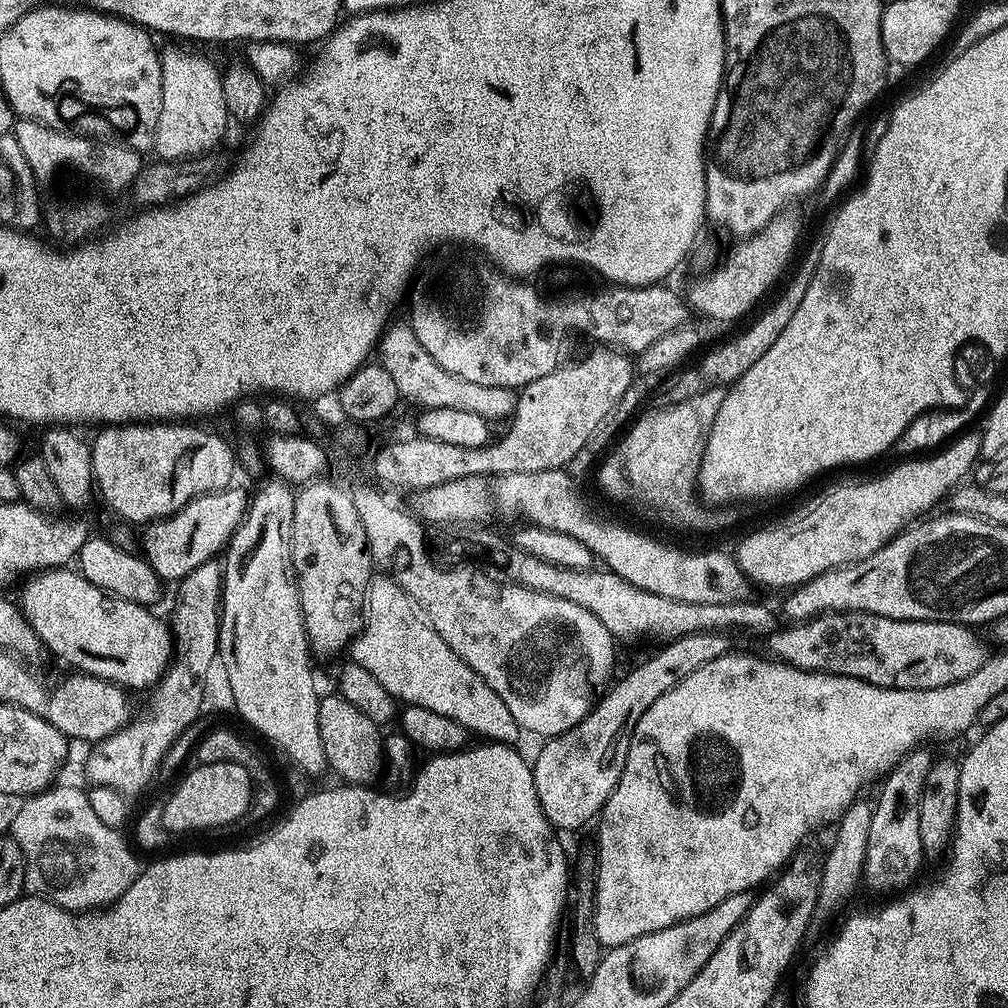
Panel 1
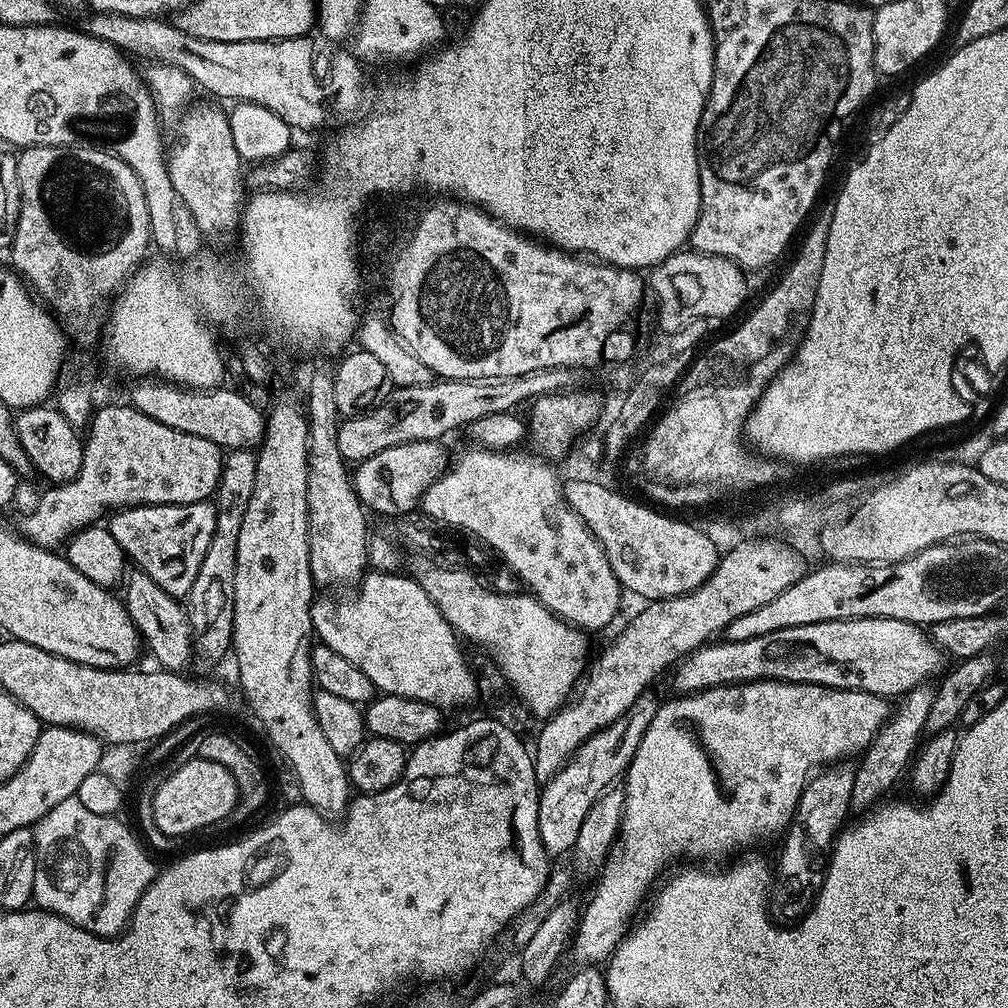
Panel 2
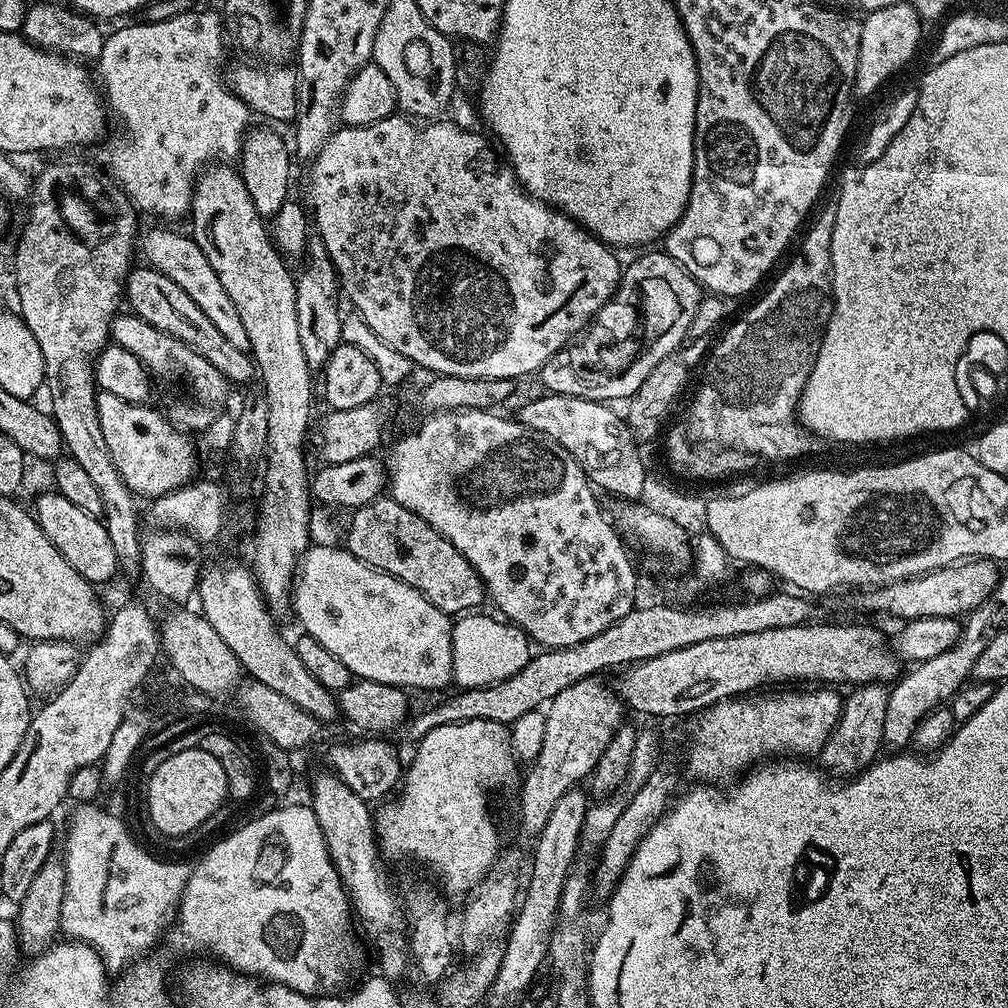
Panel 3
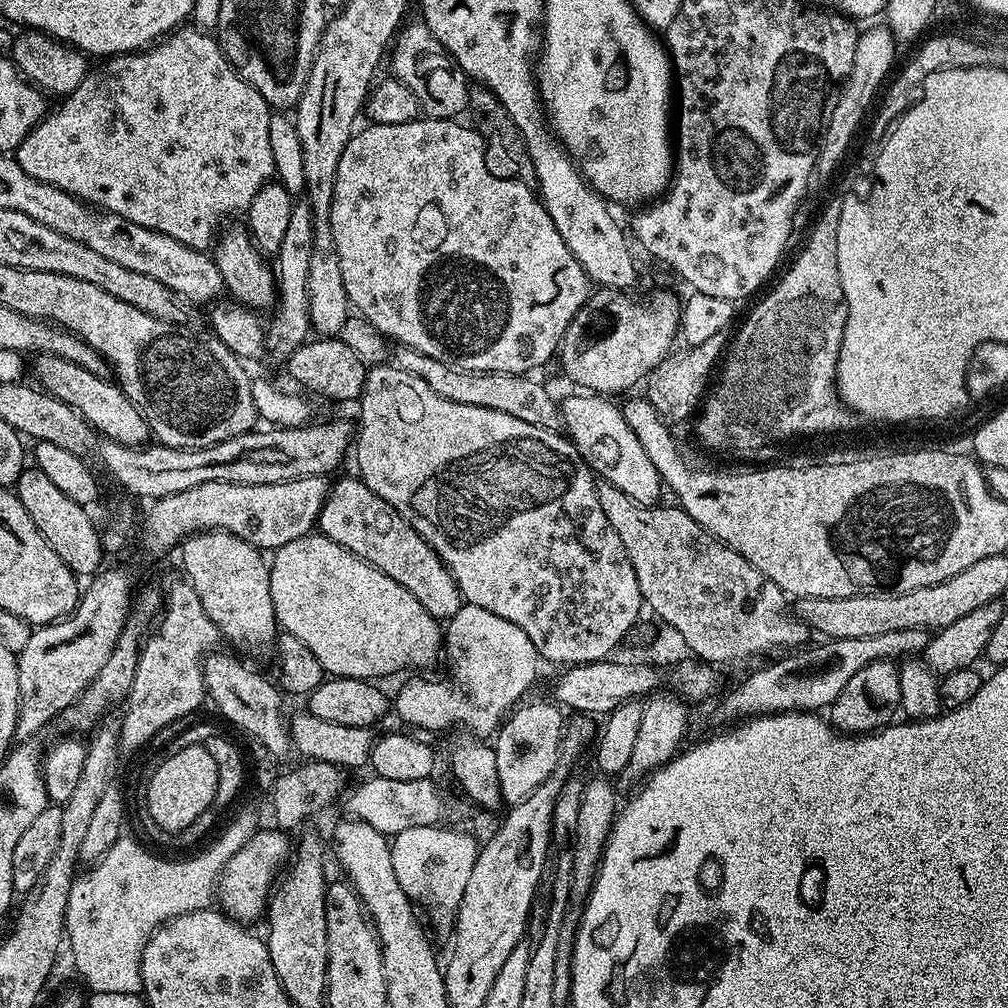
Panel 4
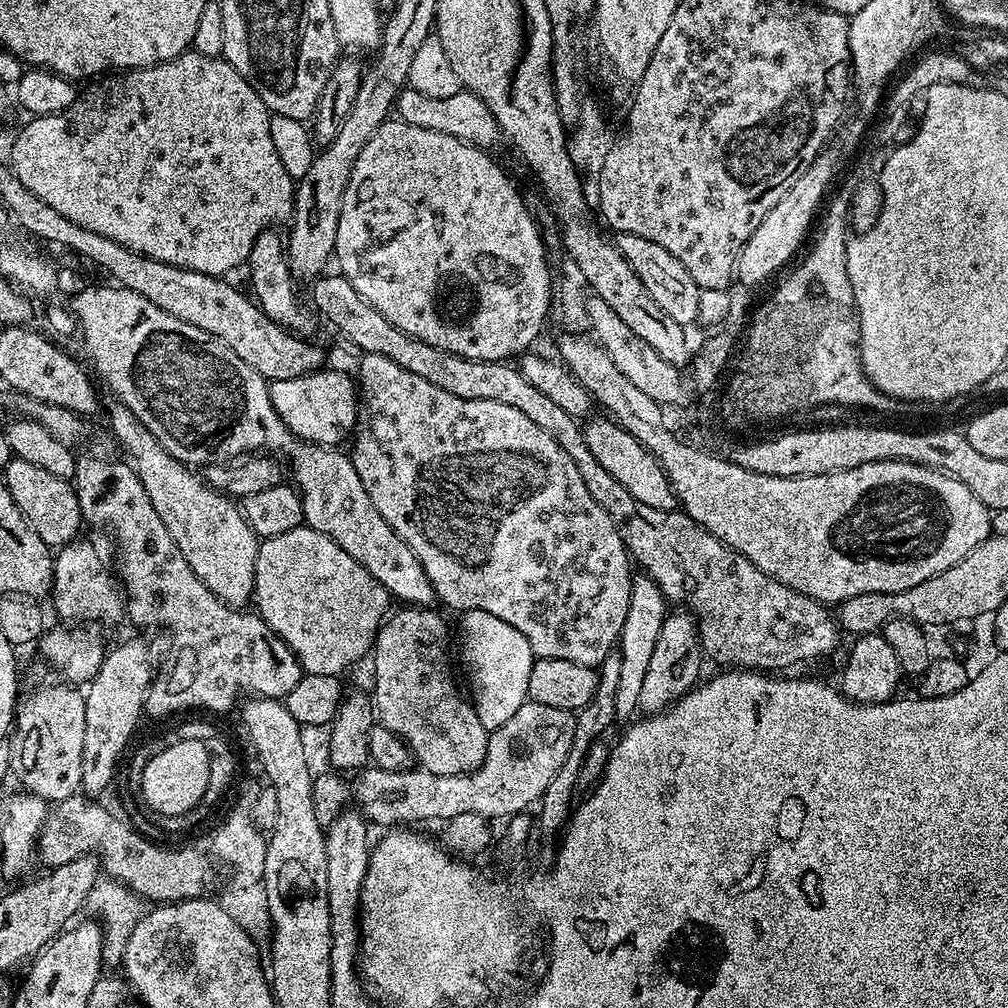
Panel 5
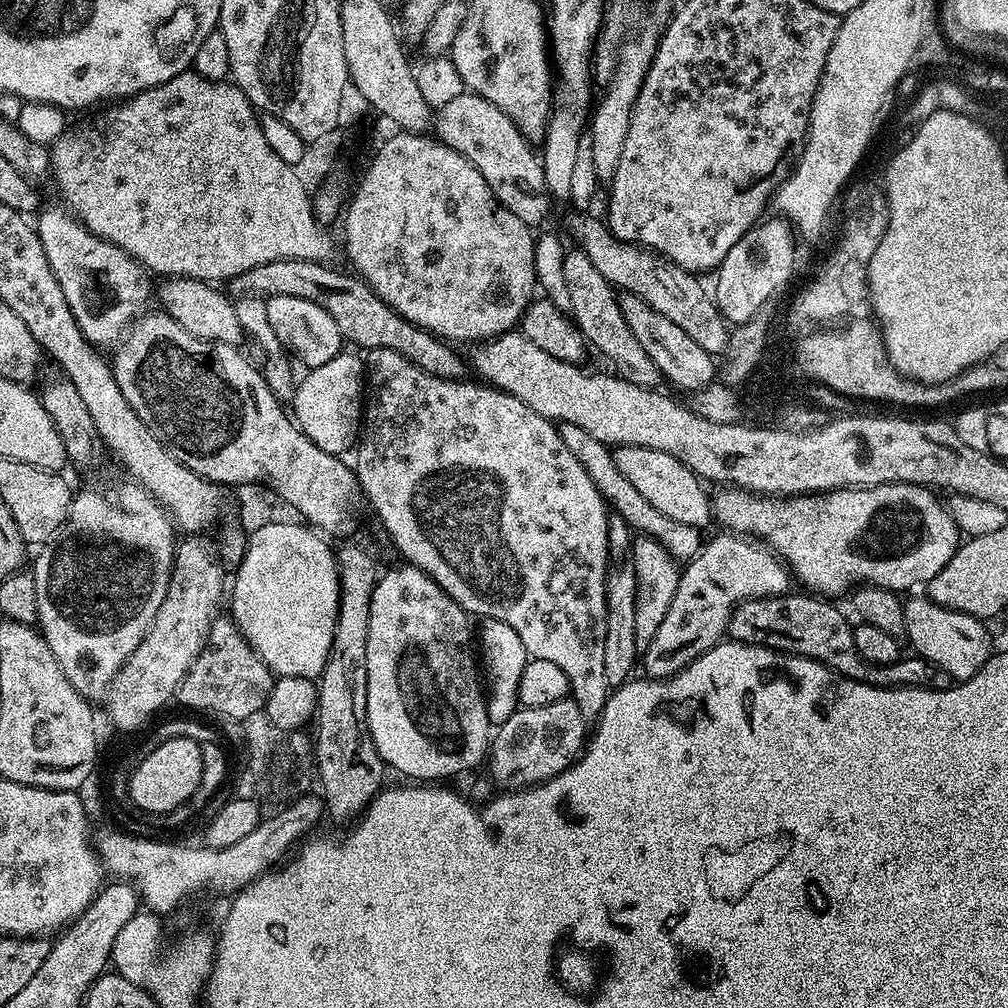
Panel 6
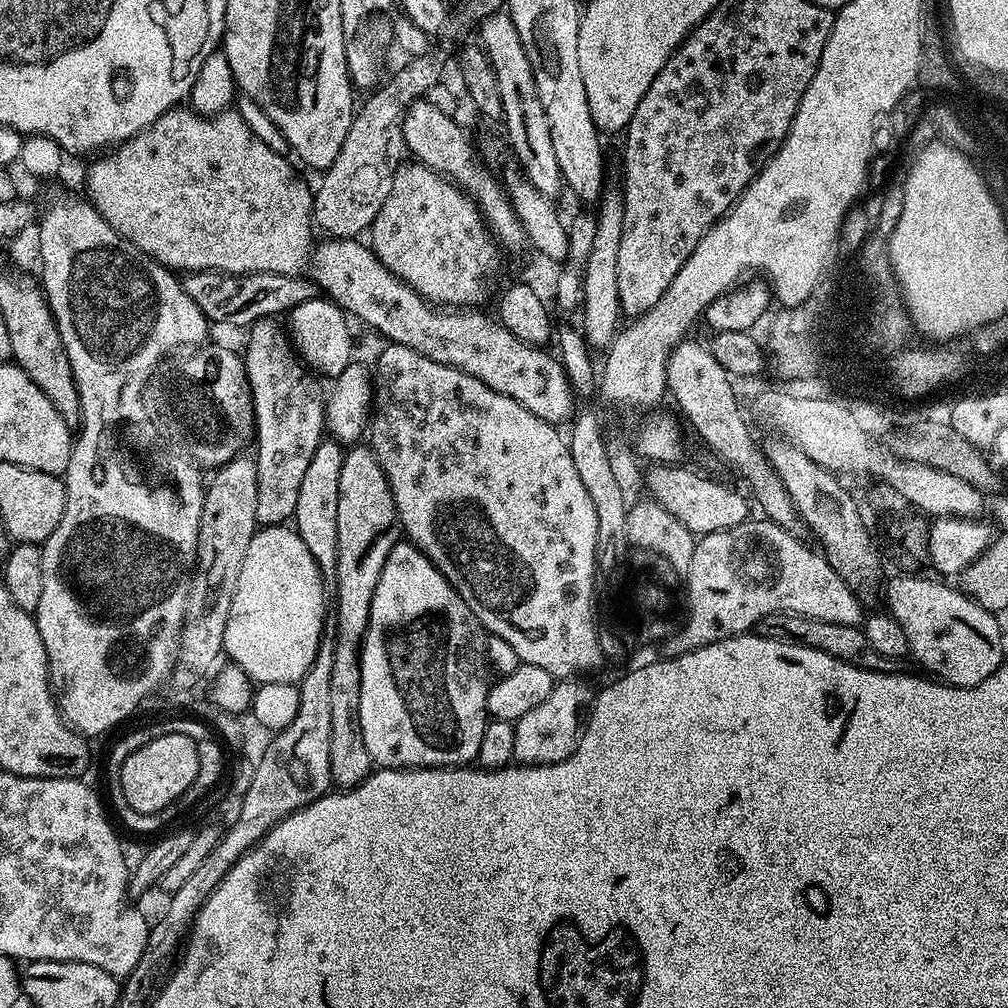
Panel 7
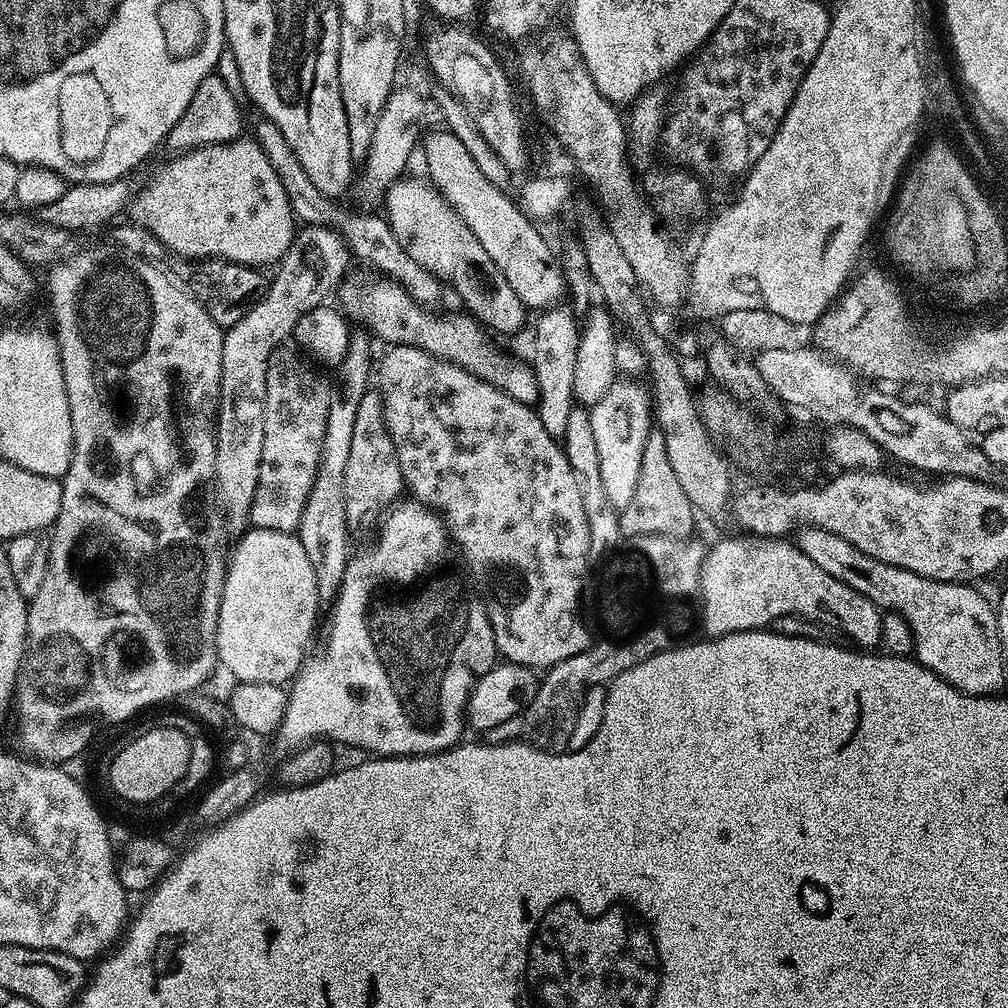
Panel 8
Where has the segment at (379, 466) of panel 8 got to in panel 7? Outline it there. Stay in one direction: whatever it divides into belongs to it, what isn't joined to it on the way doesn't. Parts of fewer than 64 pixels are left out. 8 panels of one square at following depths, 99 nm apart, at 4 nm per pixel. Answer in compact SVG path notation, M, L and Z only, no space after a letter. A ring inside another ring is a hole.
M360 442L355 446L349 447L344 453L344 461L342 462L341 478L338 480L338 512L337 512L337 566L334 584L336 584L336 615L334 621L336 623L336 645L334 646L334 664L330 675L330 774L332 775L332 784L339 786L341 789L352 788L355 784L361 784L364 779L371 776L374 771L374 765L370 758L370 750L366 750L366 742L362 738L362 730L360 729L360 646L364 642L364 635L368 629L368 619L370 618L370 602L374 598L374 590L378 586L378 578L382 578L382 566L386 566L386 558L390 554L394 543L393 537L388 535L392 532L392 527L397 527L396 519L396 503L392 497L390 490L390 482L386 478L386 474L382 470L382 466L378 462L378 458L371 450L367 443Z

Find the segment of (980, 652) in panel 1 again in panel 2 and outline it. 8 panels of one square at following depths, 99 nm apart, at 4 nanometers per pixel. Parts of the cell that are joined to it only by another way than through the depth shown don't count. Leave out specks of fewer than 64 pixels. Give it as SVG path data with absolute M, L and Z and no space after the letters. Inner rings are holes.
M863 616L857 620L790 626L774 630L774 634L746 638L746 642L710 642L679 661L675 669L675 691L695 694L723 684L785 680L791 684L821 684L827 688L849 688L885 698L900 698L913 688L927 685L931 676L939 677L945 671L944 660L946 653L921 625Z

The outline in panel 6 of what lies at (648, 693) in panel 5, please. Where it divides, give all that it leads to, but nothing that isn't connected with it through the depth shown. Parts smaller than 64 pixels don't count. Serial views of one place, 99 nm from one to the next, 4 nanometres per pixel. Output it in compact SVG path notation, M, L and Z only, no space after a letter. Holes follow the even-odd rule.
M727 530L718 534L720 535L709 543L707 541L700 552L683 567L670 609L666 612L666 617L662 618L654 638L650 639L648 646L643 649L642 666L644 662L645 677L653 680L672 677L697 657L708 652L725 637L732 613L740 602L756 600L758 597L785 595L789 591L792 576L788 566L760 537L754 534L731 533Z

